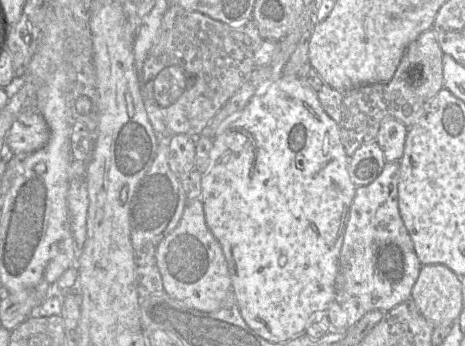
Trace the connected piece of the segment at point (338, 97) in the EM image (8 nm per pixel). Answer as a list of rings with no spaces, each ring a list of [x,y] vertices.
[[[429,29],[408,45],[389,81],[336,90],[321,79],[310,63],[300,69],[297,77],[311,86],[325,112],[337,124],[345,154],[350,158],[359,147],[376,141],[385,118],[395,118],[407,128],[412,126],[423,113],[426,103],[443,88],[442,56],[436,34]]]

